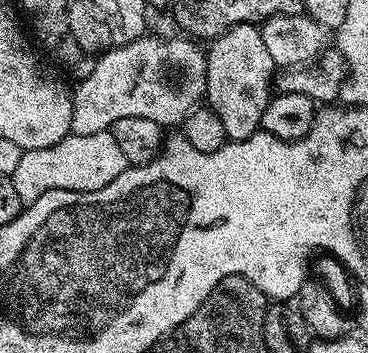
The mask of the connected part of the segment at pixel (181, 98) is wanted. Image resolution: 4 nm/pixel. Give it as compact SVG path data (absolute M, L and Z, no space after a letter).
M145 35L138 38L134 42L128 42L125 45L117 45L108 50L107 53L101 53L95 58L90 75L83 78L79 82L80 85L74 89L72 93L72 133L78 135L94 135L95 133L102 133L111 130L114 123L118 123L118 119L154 119L154 123L158 123L162 127L169 127L168 125L179 126L188 118L189 113L197 108L205 100L204 88L206 87L206 53L203 48L199 49L195 40L189 39L187 36L179 35L180 37L168 37L163 41L160 37L151 37Z

